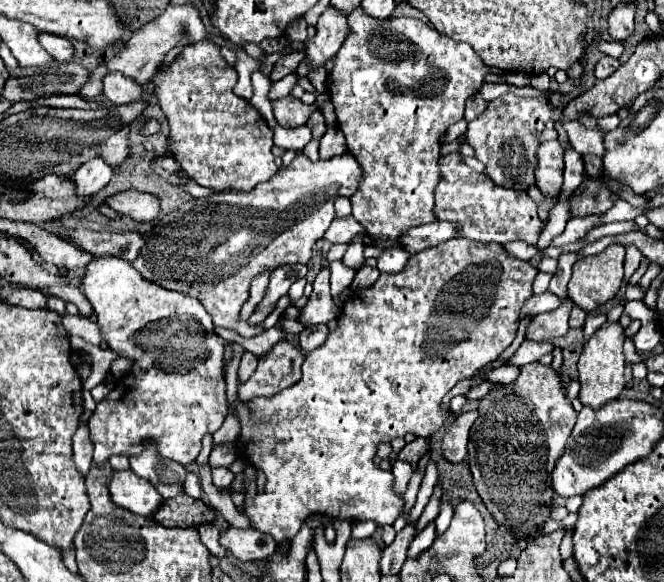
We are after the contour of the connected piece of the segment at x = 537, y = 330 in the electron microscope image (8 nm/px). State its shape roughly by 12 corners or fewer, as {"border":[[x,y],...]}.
{"border":[[565,296],[555,312],[533,318],[529,340],[551,340],[569,330],[573,300]]}

